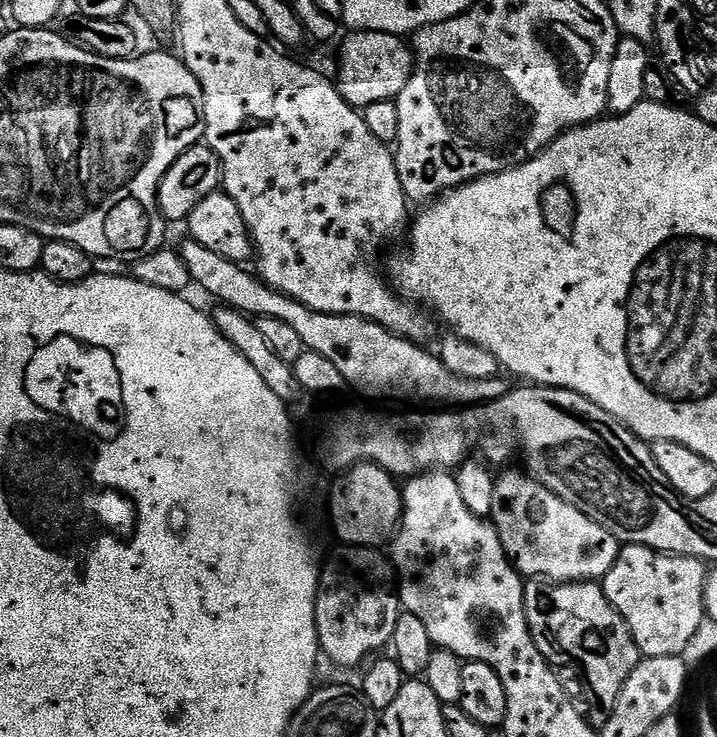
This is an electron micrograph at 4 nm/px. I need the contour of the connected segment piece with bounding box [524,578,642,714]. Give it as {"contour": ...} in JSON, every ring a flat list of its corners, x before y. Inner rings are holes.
{"contour":[[532,578,524,586,524,609,530,634,549,664,560,670,581,668,593,698,600,703,601,713,612,712,614,702,618,702,618,694,622,694,626,678,630,678,642,657,630,634,630,626,626,626,622,614,614,610,614,606,606,598,603,587,596,582,549,582,543,578]]}

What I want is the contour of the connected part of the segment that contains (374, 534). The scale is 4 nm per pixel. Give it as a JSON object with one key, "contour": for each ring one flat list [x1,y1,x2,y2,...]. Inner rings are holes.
{"contour":[[365,462,355,464,335,479,336,485,332,488,332,497,326,500,326,508,330,513,330,528,336,531,341,545,383,549,395,537,404,511,402,488,397,477,374,463]]}

